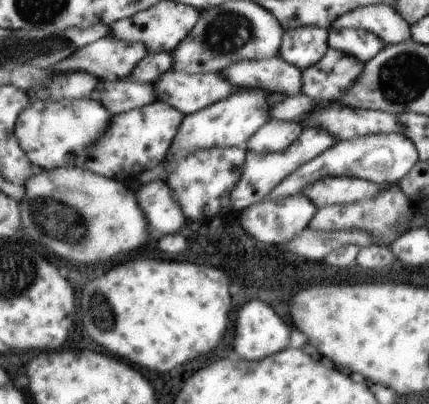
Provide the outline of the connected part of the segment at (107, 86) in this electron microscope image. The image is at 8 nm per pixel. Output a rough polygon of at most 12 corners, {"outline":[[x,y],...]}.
{"outline":[[100,80],[89,99],[122,114],[157,99],[150,83]]}

